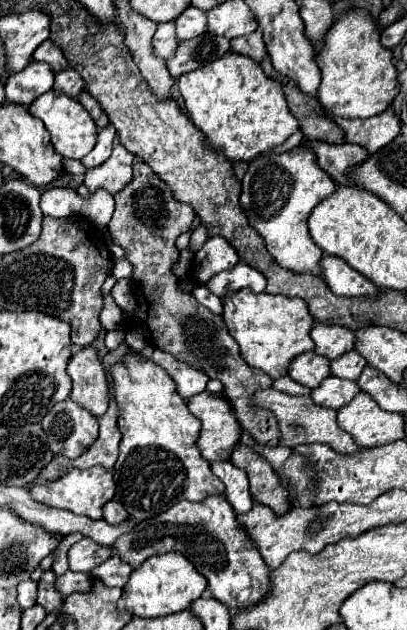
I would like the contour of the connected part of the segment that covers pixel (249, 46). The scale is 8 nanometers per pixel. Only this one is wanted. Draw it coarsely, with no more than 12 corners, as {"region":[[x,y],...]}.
{"region":[[261,31],[231,41],[231,51],[261,61]]}

